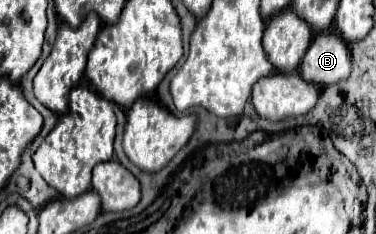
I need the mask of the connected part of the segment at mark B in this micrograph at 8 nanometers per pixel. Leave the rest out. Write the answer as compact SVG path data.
M334 33L316 35L302 59L300 75L322 87L348 79L350 51L346 41Z

